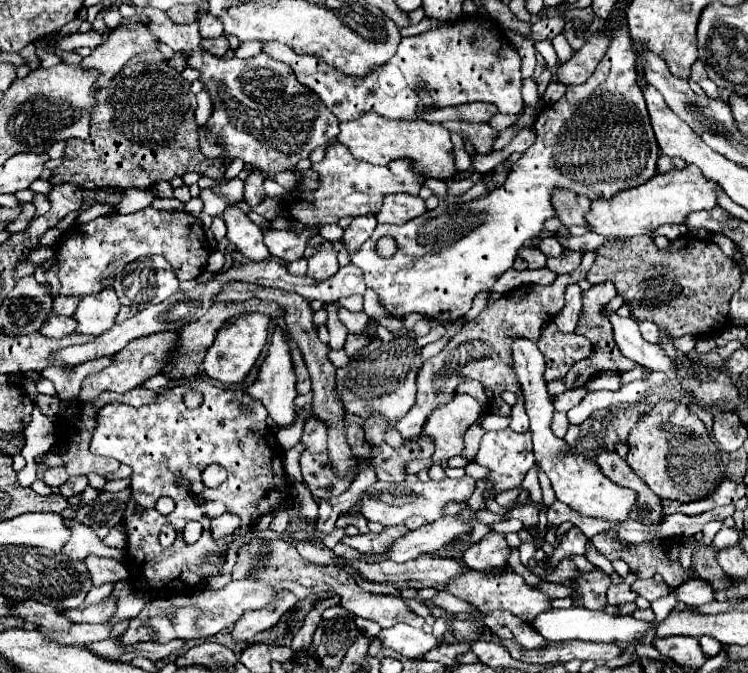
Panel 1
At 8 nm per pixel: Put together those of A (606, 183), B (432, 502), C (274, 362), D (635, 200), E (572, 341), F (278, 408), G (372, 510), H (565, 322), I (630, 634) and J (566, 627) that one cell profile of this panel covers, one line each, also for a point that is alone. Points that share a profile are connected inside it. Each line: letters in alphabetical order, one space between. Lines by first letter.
A
B G
C F
D
E
H
I J

